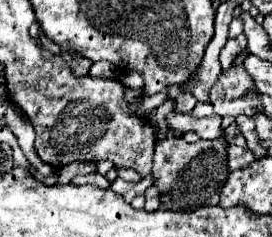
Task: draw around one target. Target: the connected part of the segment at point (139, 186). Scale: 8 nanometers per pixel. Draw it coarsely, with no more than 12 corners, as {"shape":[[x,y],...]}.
{"shape":[[153,176],[141,182],[125,182],[118,177],[110,189],[127,202],[141,196],[151,186]]}

